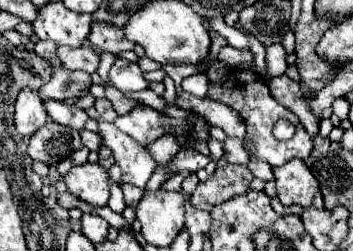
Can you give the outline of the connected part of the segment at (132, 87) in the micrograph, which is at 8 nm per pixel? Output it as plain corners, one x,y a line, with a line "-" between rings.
116,60
110,68
110,82
120,90
120,92
136,92
136,90
146,90
148,80
144,78
144,72
136,62
128,60

